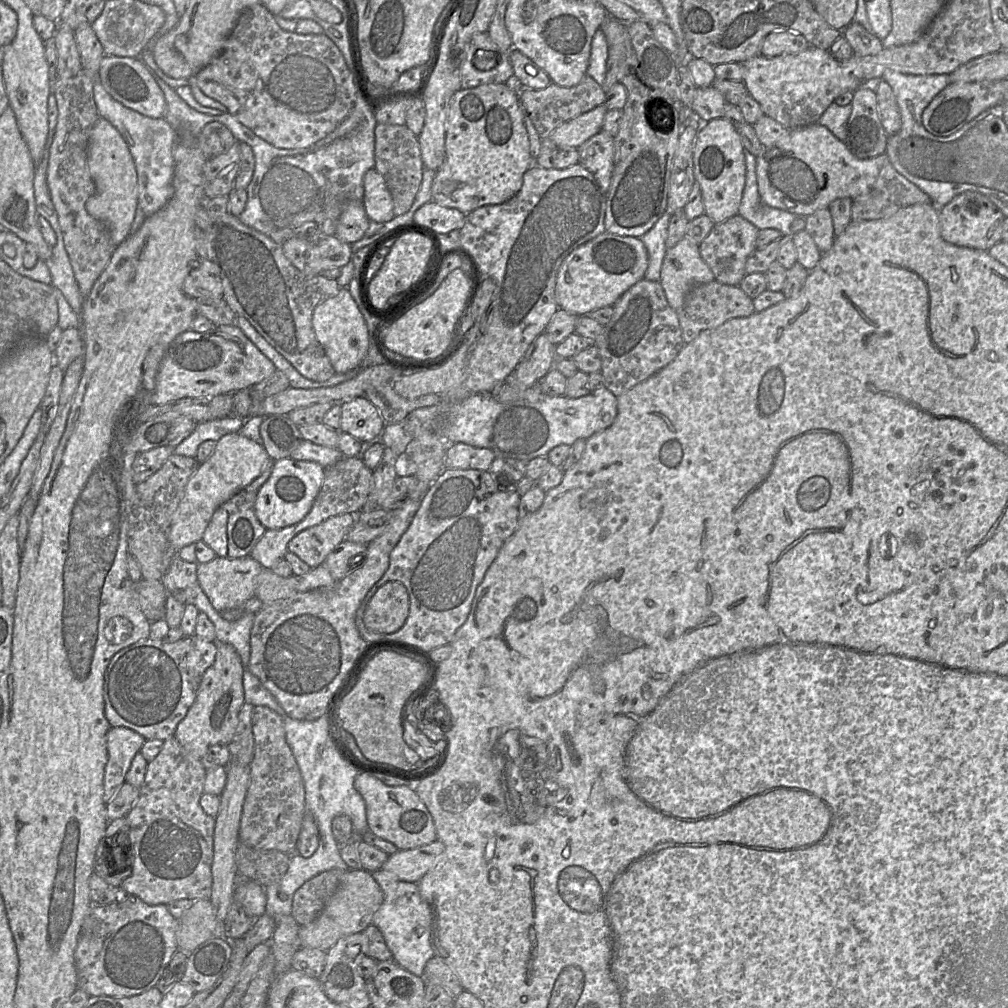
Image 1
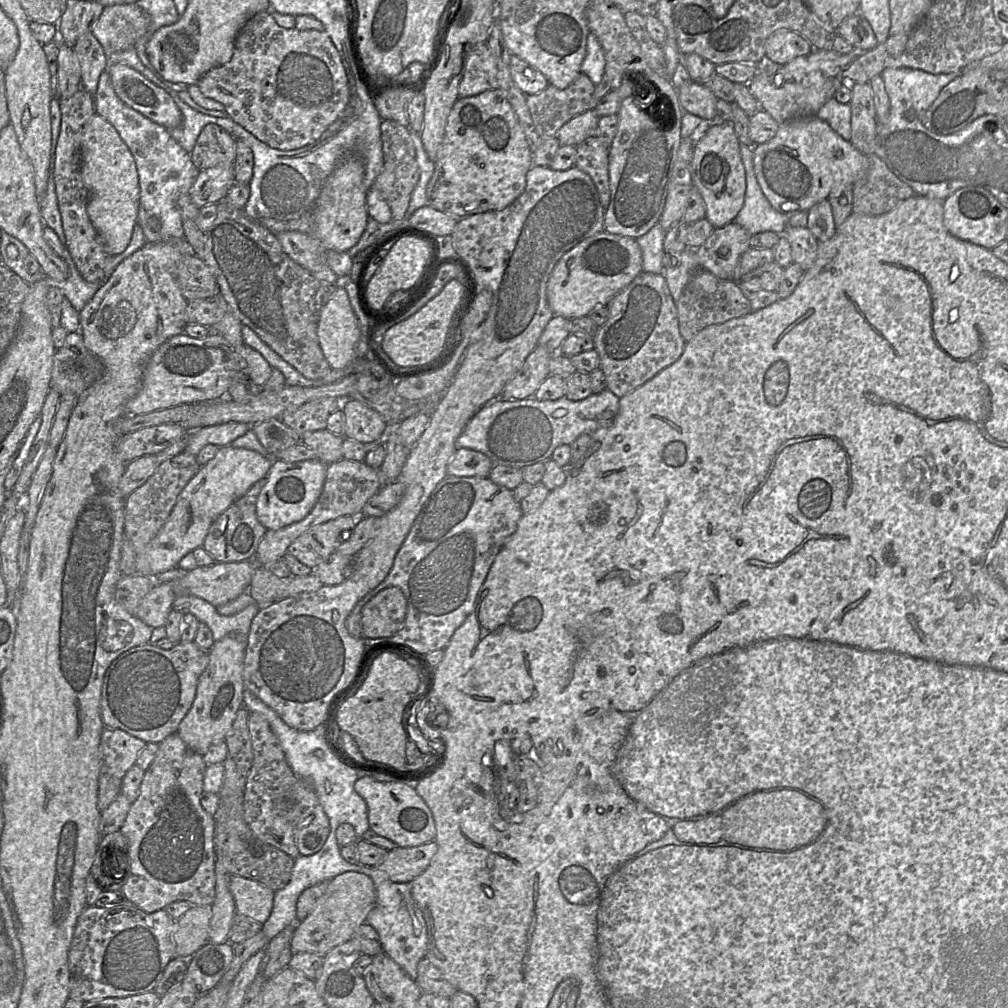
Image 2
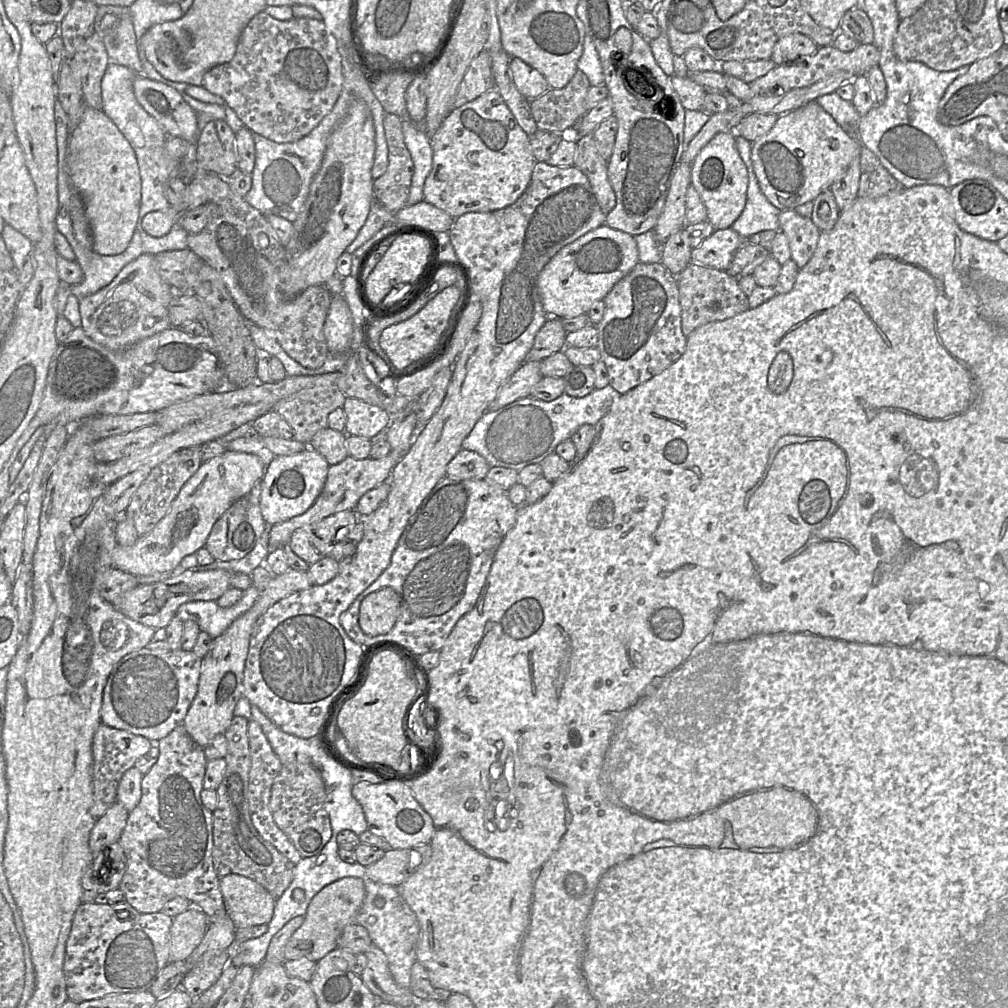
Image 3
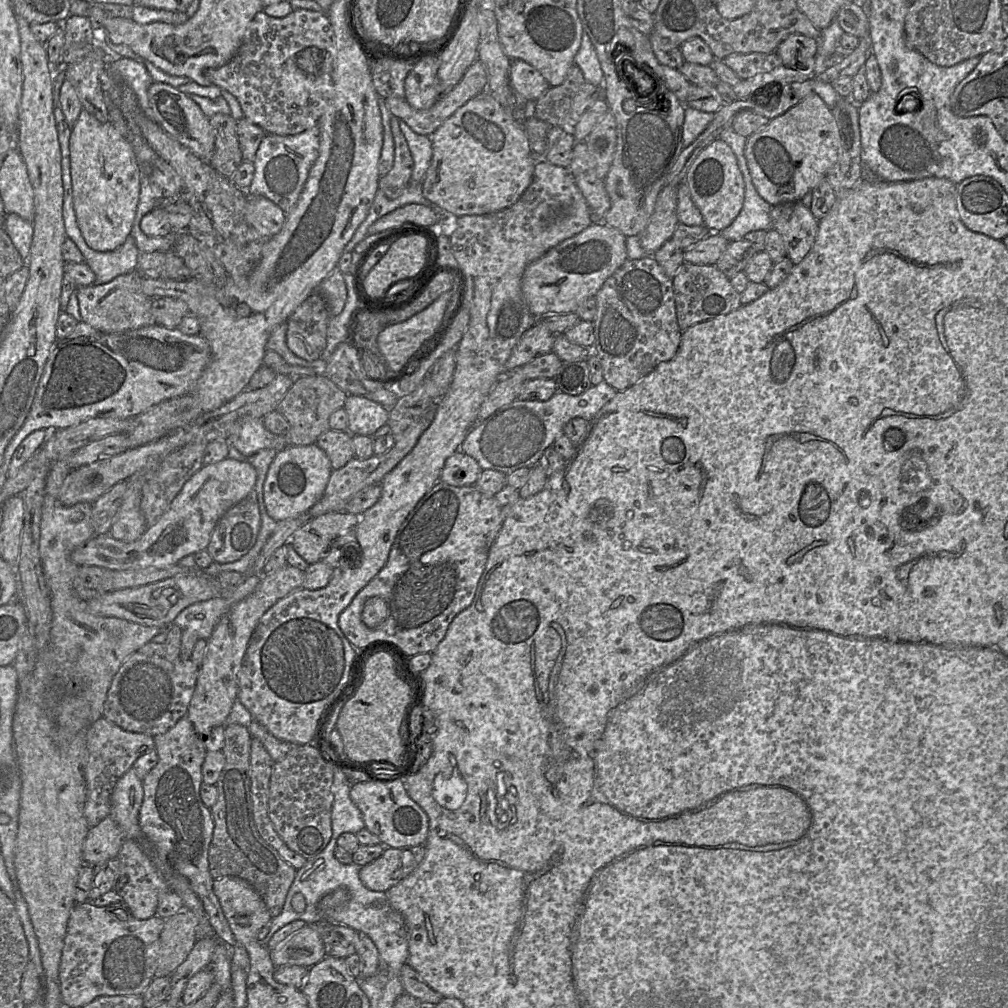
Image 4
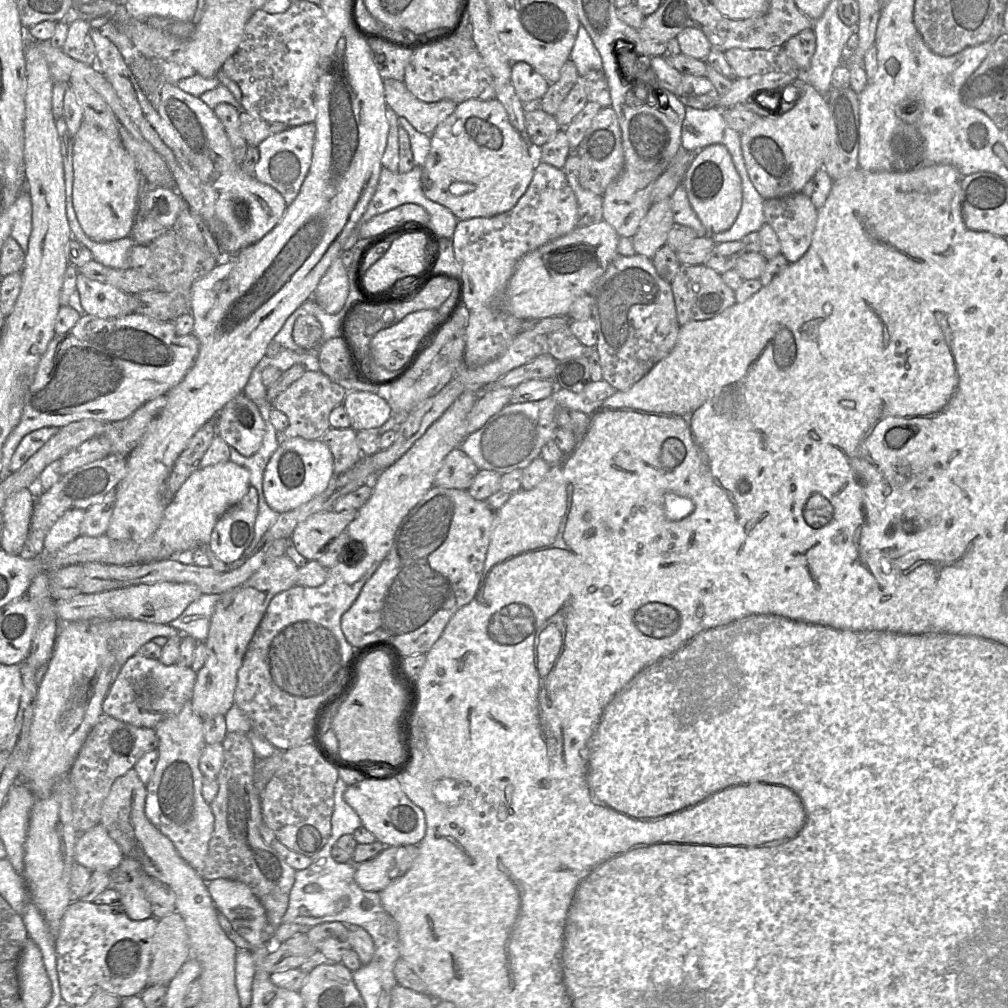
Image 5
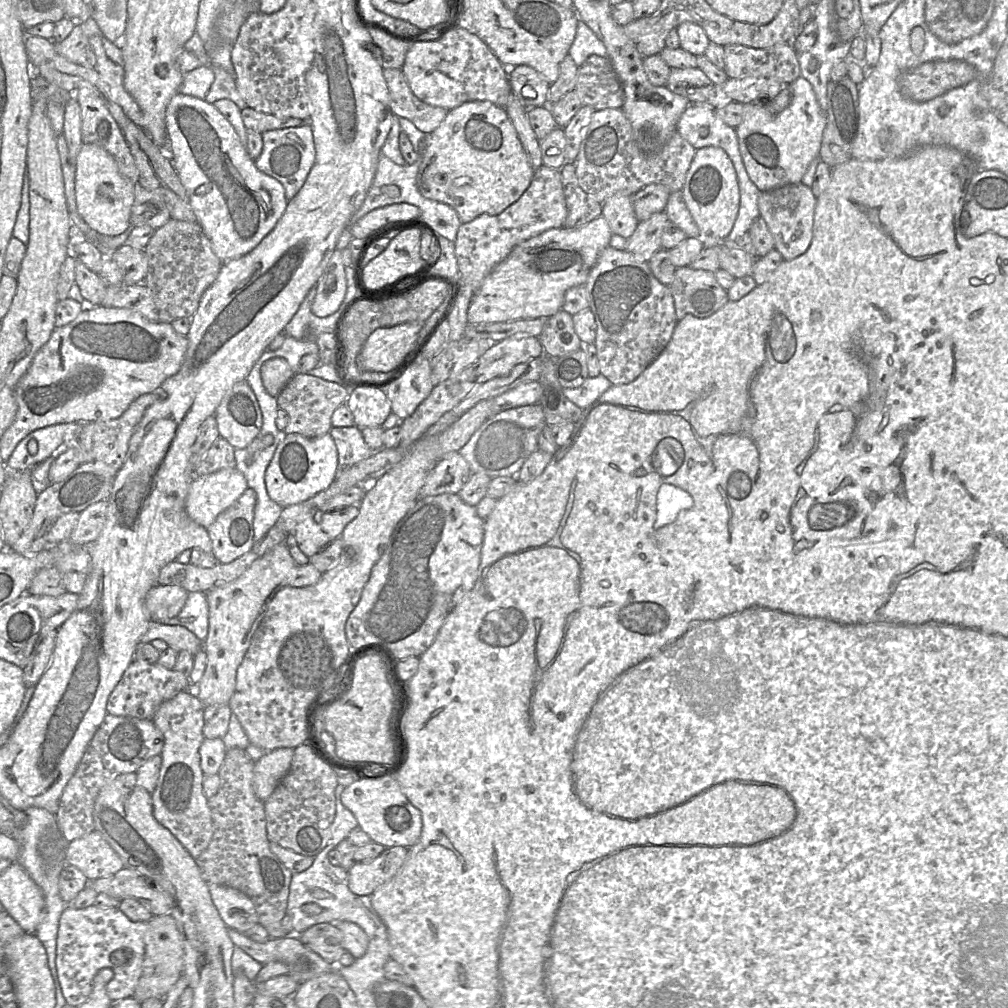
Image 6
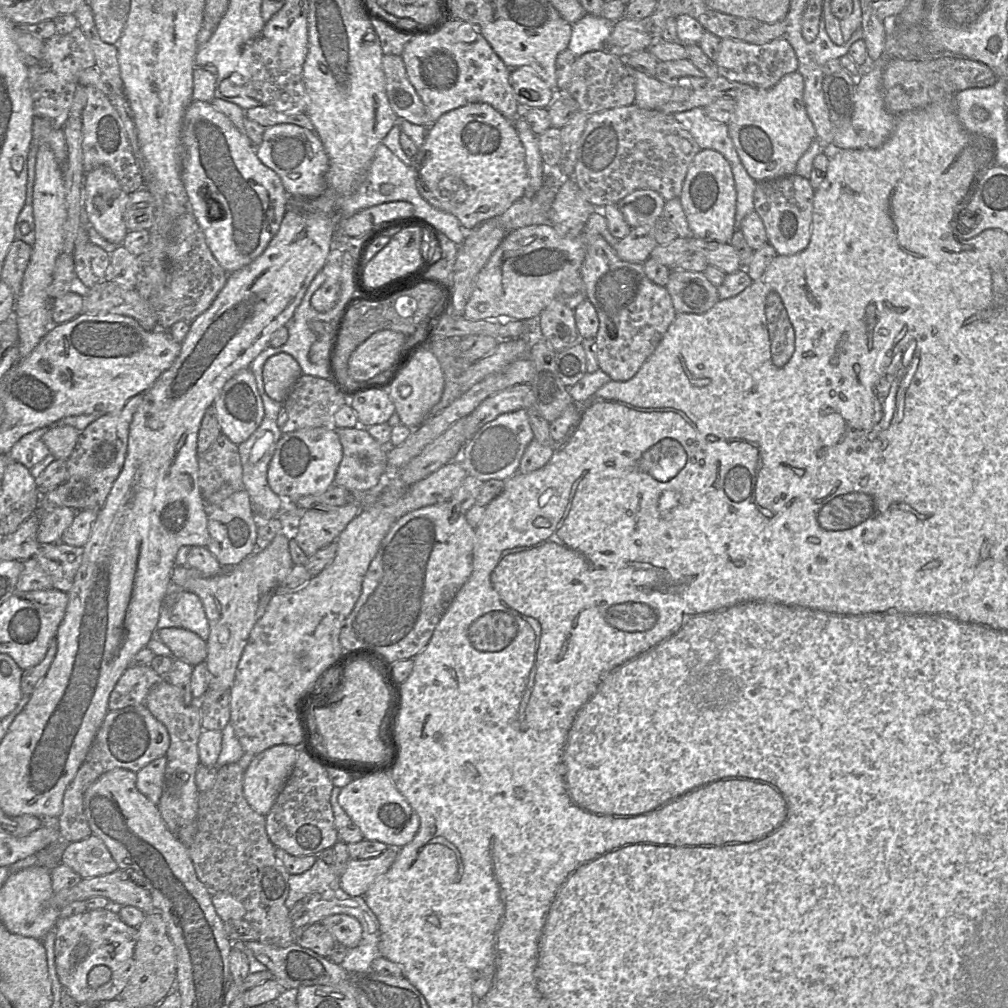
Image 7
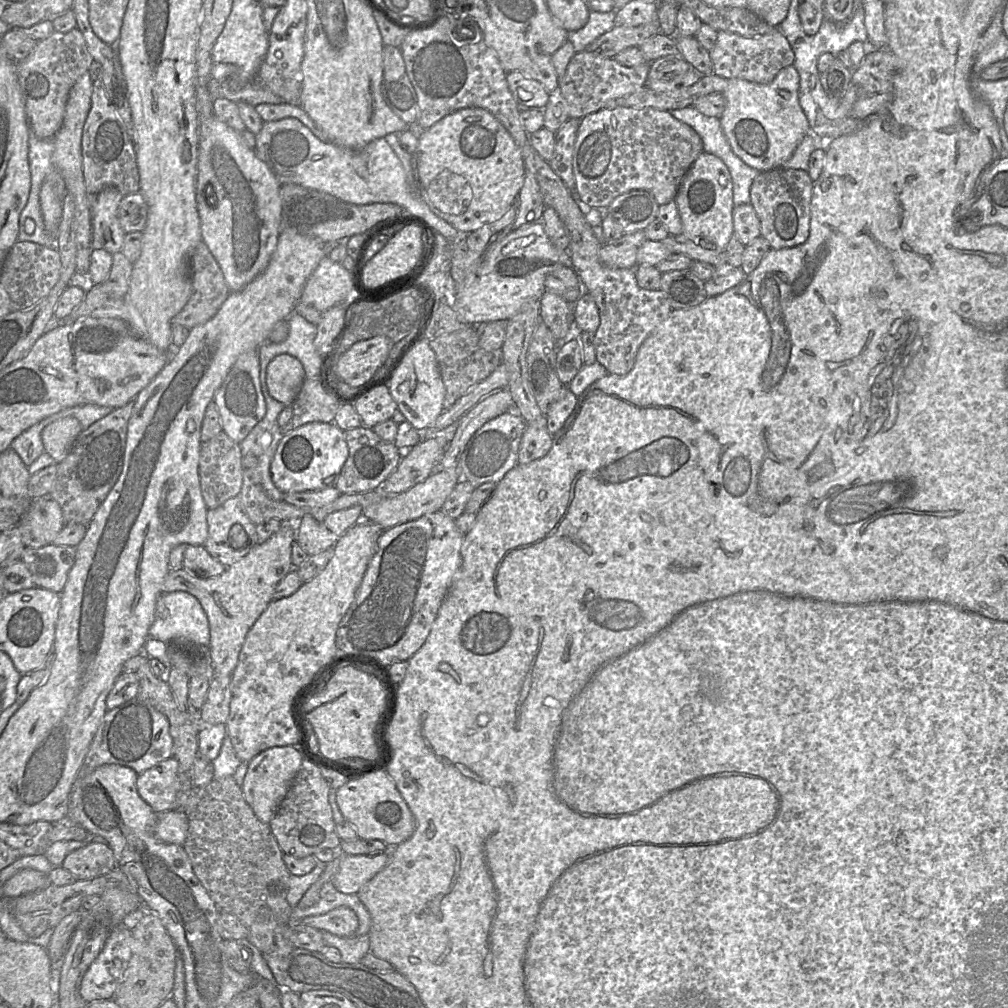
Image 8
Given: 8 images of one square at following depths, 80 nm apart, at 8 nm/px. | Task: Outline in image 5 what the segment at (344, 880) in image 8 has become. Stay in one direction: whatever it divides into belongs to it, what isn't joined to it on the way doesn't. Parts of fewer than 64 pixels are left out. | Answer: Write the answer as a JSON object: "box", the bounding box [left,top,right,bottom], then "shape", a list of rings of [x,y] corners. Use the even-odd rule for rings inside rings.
{"box":[354,845,418,892],"shape":[[[391,845],[385,847],[373,858],[355,865],[354,881],[365,891],[380,892],[390,883],[401,877],[412,865],[418,854],[418,845]]]}

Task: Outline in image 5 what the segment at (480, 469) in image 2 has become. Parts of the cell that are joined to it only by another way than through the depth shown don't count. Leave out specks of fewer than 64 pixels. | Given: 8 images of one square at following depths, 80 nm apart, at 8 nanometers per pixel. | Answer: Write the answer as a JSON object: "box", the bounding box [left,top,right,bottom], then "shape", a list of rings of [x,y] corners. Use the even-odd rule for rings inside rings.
{"box":[434,447,479,490],"shape":[[[457,447],[445,457],[434,486],[468,490],[479,471],[474,461]]]}

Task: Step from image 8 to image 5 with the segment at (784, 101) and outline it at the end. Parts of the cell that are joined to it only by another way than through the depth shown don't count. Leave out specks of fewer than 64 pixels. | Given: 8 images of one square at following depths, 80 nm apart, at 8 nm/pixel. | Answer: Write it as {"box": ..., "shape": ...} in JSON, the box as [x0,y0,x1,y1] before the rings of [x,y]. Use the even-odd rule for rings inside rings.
{"box":[741,83,834,199],"shape":[[[805,83],[796,105],[783,115],[759,116],[753,125],[741,133],[741,147],[749,178],[764,199],[781,198],[802,192],[817,170],[823,167],[824,159],[834,137],[834,123],[826,96],[810,83]]]}

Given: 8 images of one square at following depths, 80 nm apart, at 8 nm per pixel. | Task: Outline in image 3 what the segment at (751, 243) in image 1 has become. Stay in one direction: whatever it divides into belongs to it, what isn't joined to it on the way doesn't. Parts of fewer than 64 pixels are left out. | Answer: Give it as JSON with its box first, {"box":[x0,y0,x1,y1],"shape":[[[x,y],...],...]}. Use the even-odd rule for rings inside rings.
{"box":[691,227,745,271],"shape":[[[731,227],[715,230],[699,247],[692,249],[691,263],[726,271],[745,239]]]}

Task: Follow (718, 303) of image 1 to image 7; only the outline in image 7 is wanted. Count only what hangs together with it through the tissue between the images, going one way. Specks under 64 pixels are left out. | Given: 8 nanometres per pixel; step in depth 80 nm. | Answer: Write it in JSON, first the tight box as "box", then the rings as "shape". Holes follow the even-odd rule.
{"box":[665,270,720,314],"shape":[[[672,270],[665,287],[677,314],[703,314],[720,300],[717,287],[703,272]]]}

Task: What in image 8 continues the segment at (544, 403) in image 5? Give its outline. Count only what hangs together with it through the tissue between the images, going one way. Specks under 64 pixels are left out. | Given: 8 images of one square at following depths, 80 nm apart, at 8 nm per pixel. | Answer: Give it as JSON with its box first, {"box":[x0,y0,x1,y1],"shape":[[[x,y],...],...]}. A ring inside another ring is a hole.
{"box":[458,411,526,488],"shape":[[[507,411],[485,423],[467,443],[458,465],[459,481],[468,481],[476,488],[492,482],[498,484],[518,463],[518,451],[526,422],[516,411]]]}

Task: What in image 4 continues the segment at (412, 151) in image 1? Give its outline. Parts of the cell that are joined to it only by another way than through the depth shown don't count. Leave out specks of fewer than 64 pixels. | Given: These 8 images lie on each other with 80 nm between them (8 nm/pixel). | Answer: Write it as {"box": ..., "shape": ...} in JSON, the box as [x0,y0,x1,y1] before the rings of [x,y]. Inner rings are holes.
{"box":[378,118,414,199],"shape":[[[399,118],[390,119],[394,139],[394,162],[391,170],[378,181],[379,190],[389,199],[398,198],[410,184],[414,167],[413,158],[407,140],[401,131]]]}

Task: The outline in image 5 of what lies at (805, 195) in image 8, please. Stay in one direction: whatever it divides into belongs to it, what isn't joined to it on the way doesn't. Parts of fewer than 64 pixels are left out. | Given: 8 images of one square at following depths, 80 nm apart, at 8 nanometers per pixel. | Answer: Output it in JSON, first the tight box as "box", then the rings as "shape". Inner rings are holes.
{"box":[765,192,817,263],"shape":[[[802,192],[765,199],[765,223],[776,233],[781,253],[789,263],[797,262],[809,249],[817,222],[817,209]]]}

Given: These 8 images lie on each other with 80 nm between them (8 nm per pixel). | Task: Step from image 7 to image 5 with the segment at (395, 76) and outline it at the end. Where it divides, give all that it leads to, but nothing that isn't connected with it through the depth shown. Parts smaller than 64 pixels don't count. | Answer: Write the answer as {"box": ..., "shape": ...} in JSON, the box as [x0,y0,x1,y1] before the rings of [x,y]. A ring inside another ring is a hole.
{"box":[385,79,457,135],"shape":[[[385,79],[385,101],[398,117],[406,118],[420,133],[431,135],[436,127],[454,112],[457,104],[451,100],[426,103],[417,99],[403,81]]]}

